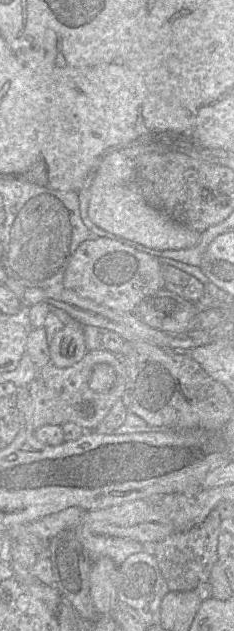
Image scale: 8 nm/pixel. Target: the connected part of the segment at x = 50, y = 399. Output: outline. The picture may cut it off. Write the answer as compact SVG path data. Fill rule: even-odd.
M105 348L88 351L80 362L68 368L59 368L50 363L39 370L36 381L31 385L34 399L33 427L37 430L45 425L62 426L73 422L86 432L93 432L113 406L123 399L126 383L126 369L121 357ZM99 364L109 364L116 371L116 382L105 393L97 393L90 388L92 372Z

